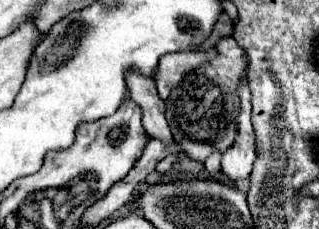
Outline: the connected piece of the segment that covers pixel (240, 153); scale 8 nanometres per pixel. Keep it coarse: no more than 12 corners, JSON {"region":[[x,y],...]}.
{"region":[[244,82],[242,110],[236,116],[240,136],[222,154],[222,174],[232,186],[246,180],[256,160],[250,122],[252,102]]}

